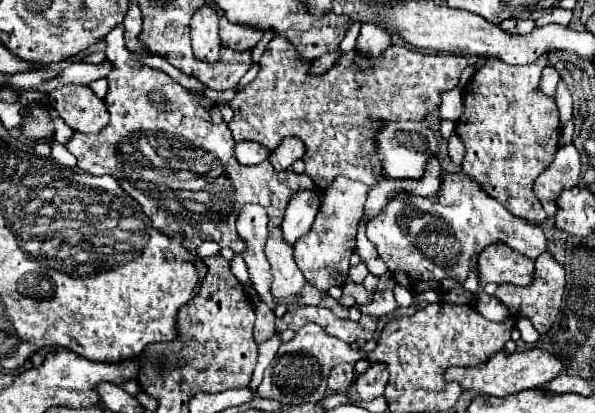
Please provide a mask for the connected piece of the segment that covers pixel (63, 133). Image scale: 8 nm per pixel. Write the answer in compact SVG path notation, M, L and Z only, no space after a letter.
M48 108L48 114L50 114L50 120L52 120L52 124L54 124L56 138L58 138L62 144L66 144L66 142L68 142L68 138L72 138L74 130L72 130L72 128L68 128L68 126L62 122L62 118L56 114L56 110L54 110L54 108Z

